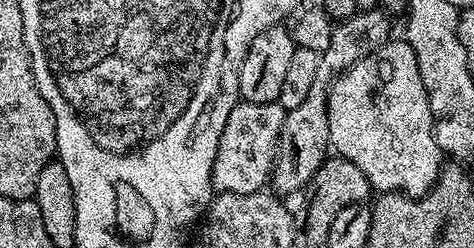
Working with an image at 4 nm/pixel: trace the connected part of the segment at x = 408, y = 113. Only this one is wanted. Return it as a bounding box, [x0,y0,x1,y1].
[327,39,445,198]

